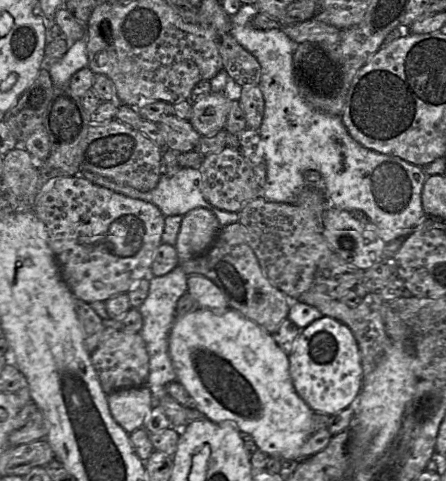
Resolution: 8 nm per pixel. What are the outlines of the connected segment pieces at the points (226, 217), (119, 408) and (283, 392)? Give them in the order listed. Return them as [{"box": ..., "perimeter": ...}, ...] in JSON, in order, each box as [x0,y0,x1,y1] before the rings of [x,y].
[{"box":[79,167,239,227],"perimeter":[[[183,167],[178,169],[173,175],[162,174],[157,186],[154,189],[146,192],[141,192],[135,188],[115,182],[107,177],[95,174],[93,172],[81,170],[79,175],[90,180],[96,185],[108,188],[114,192],[123,194],[130,198],[140,199],[154,204],[156,207],[158,207],[158,209],[162,212],[162,214],[165,217],[184,216],[194,209],[205,208],[211,210],[215,214],[221,227],[225,227],[227,225],[239,222],[238,213],[226,212],[215,208],[204,199],[201,192],[201,174],[198,168]]]},{"box":[107,385,155,434],"perimeter":[[[147,385],[116,390],[107,395],[107,400],[113,418],[129,434],[137,429],[143,428],[145,418],[155,404]]]},{"box":[169,309,313,460],"perimeter":[[[194,309],[183,316],[175,319],[169,334],[169,355],[178,380],[194,400],[196,407],[204,414],[205,418],[218,424],[233,424],[241,434],[248,434],[254,439],[258,449],[267,455],[282,460],[301,460],[302,447],[307,439],[313,434],[312,417],[313,411],[296,393],[289,372],[289,358],[274,341],[272,334],[263,330],[253,321],[241,316],[238,312],[228,309],[223,314],[216,314],[210,309]]]}]

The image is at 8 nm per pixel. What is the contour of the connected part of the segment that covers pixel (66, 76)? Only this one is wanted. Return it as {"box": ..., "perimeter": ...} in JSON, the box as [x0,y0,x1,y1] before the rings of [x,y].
{"box":[43,34,87,86],"perimeter":[[[85,34],[68,48],[61,59],[43,68],[48,69],[53,86],[65,86],[74,73],[87,66],[87,35]]]}

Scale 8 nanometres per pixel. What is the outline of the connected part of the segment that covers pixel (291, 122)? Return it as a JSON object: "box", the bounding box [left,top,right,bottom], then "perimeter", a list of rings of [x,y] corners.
{"box":[230,4,429,243],"perimeter":[[[242,4],[239,11],[231,16],[231,30],[230,34],[235,38],[235,40],[247,51],[249,51],[259,62],[261,66],[261,79],[258,84],[261,89],[264,97],[264,114],[262,123],[258,132],[260,134],[264,152],[264,163],[266,166],[266,183],[261,190],[261,196],[271,202],[276,203],[287,203],[287,204],[296,204],[299,201],[299,195],[304,189],[304,174],[307,170],[316,170],[322,176],[323,183],[325,184],[325,197],[329,200],[330,205],[333,205],[339,209],[346,211],[351,210],[360,210],[363,211],[376,226],[376,231],[380,237],[387,243],[390,241],[399,238],[407,237],[410,235],[420,224],[422,224],[426,219],[429,218],[429,215],[424,211],[422,205],[422,191],[427,179],[427,174],[424,169],[418,165],[409,163],[399,157],[391,156],[387,154],[382,154],[370,149],[363,147],[361,144],[356,142],[348,133],[345,128],[340,116],[329,115],[322,111],[319,111],[312,106],[310,106],[305,99],[302,97],[299,88],[297,86],[295,76],[294,76],[294,64],[293,64],[293,55],[296,48],[296,43],[293,42],[283,31],[282,29],[270,29],[263,30],[255,28],[252,25],[252,18],[258,13],[258,9],[255,4]]]}

